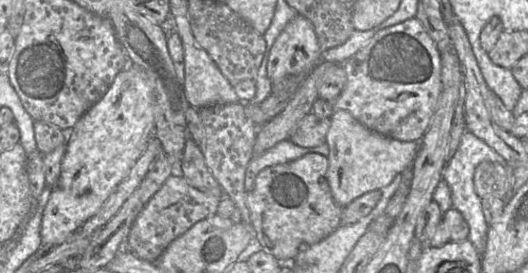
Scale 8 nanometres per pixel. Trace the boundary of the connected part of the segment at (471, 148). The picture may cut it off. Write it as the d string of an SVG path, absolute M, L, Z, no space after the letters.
M465 131L460 139L459 146L453 157L445 164L442 178L447 182L451 191L452 208L458 210L469 226L468 239L475 246L481 255L486 246L489 224L486 222L481 198L476 193L474 187L475 168L483 161L498 162L505 165L505 160L483 140L476 137L473 133Z

